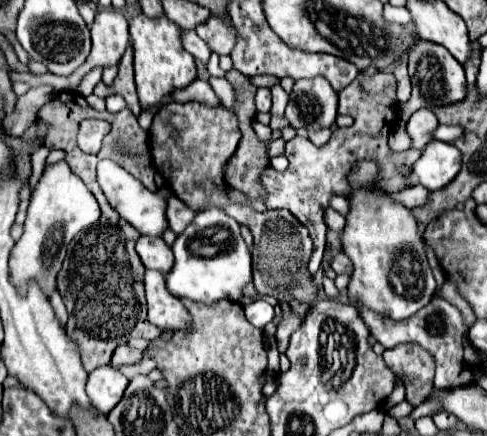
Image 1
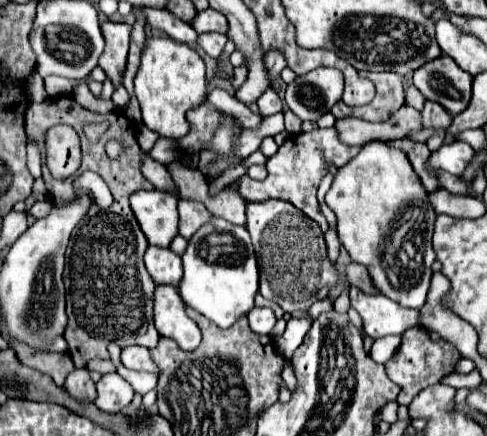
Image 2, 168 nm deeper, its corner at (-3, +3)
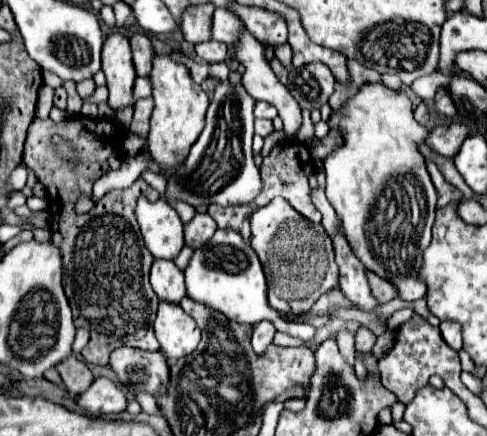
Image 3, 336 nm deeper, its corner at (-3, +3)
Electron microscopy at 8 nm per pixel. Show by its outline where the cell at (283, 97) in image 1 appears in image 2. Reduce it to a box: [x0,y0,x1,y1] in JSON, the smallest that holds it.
[263,51,287,85]

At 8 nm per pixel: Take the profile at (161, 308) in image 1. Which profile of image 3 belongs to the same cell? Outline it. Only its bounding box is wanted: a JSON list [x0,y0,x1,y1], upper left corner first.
[153,301,201,359]

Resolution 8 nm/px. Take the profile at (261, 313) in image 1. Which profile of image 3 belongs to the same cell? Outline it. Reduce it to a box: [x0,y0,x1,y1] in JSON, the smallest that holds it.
[253,321,275,355]

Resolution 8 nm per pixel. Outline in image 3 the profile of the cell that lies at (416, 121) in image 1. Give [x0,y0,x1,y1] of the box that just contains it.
[435,87,457,117]

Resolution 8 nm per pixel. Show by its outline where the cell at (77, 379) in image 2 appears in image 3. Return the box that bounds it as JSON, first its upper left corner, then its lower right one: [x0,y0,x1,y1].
[55,355,93,395]

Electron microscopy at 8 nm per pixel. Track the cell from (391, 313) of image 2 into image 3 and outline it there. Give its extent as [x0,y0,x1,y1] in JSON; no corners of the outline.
[333,227,377,311]

